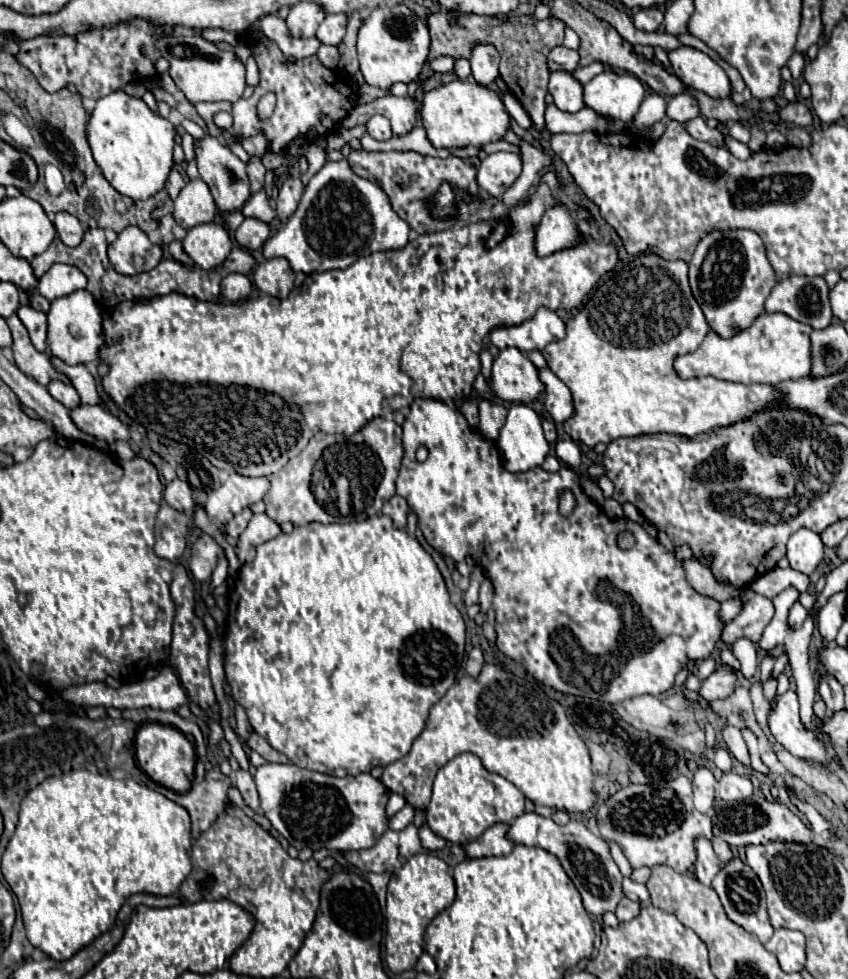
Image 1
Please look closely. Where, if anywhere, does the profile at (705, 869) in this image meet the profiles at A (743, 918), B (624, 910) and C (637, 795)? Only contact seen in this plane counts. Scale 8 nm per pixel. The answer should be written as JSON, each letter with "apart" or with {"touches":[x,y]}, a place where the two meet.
{"A":{"touches":[715,874]},"B":"apart","C":{"touches":[712,848]}}

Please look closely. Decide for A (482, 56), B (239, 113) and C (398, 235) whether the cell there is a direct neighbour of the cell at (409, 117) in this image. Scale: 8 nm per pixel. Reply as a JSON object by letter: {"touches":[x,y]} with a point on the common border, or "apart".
{"A":"apart","B":{"touches":[347,115]},"C":"apart"}

